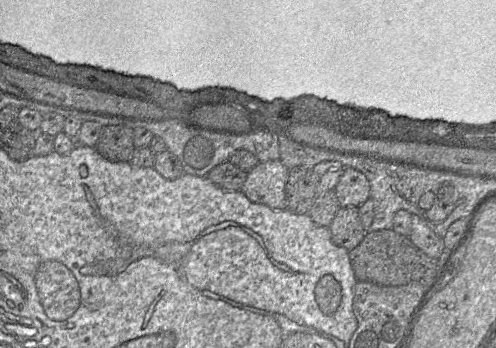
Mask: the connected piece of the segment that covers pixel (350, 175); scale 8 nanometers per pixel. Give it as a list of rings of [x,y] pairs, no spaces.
[[[344,168],[334,192],[340,207],[359,207],[370,197],[370,186],[360,171]]]

